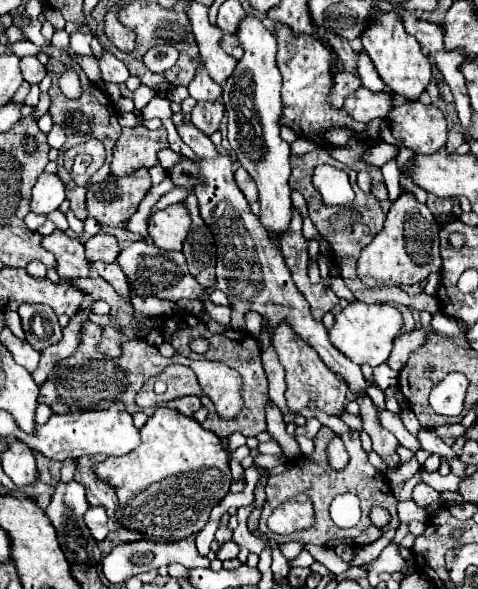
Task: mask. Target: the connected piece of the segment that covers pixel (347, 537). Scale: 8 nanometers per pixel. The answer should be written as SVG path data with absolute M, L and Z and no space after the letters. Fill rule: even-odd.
M322 426L318 430L318 434L314 436L314 452L312 454L302 454L300 458L288 462L288 468L284 474L278 474L278 476L270 476L268 478L268 486L266 486L266 504L262 508L262 518L260 518L260 532L268 538L268 540L274 540L274 542L282 542L282 534L274 534L272 530L268 530L266 526L266 518L272 514L272 510L276 506L280 506L282 502L290 500L292 496L300 494L300 492L308 492L308 496L312 498L312 504L314 504L314 526L306 528L306 530L298 530L298 532L292 532L288 534L290 540L298 540L302 544L318 544L318 546L328 546L328 548L334 548L338 544L350 544L350 546L366 546L366 544L372 544L376 542L382 534L386 534L388 530L392 528L398 528L400 520L398 520L398 514L396 514L396 504L398 500L394 498L392 494L392 488L384 476L384 472L378 472L370 462L368 462L368 454L362 450L362 444L360 444L360 436L358 432L346 432L346 434L336 434L332 432L330 428ZM338 436L342 438L342 442L346 444L346 450L350 454L350 464L346 470L342 472L334 472L330 466L328 466L328 460L326 460L326 446L328 442ZM344 492L352 492L360 498L360 508L362 508L362 518L360 522L352 528L352 530L342 530L342 528L336 528L336 524L332 522L330 518L330 502L336 498L339 494L344 494ZM372 506L384 506L390 510L392 514L392 520L386 528L376 528L372 522L370 522L370 508Z

